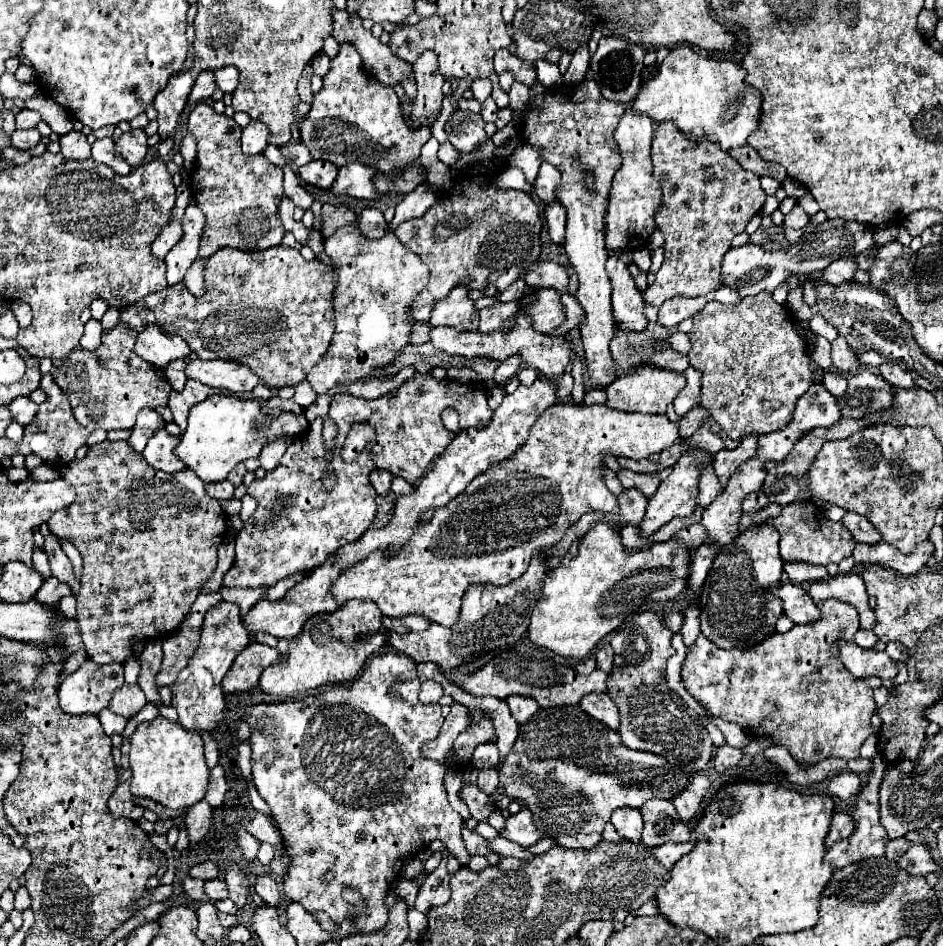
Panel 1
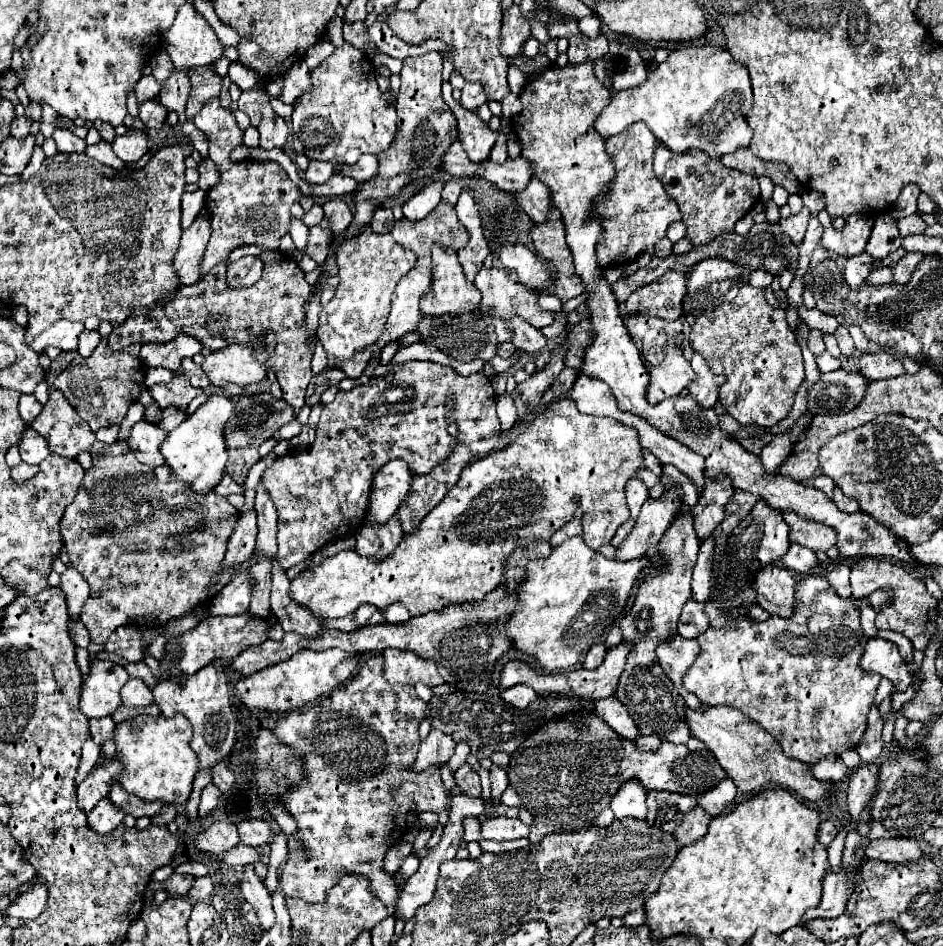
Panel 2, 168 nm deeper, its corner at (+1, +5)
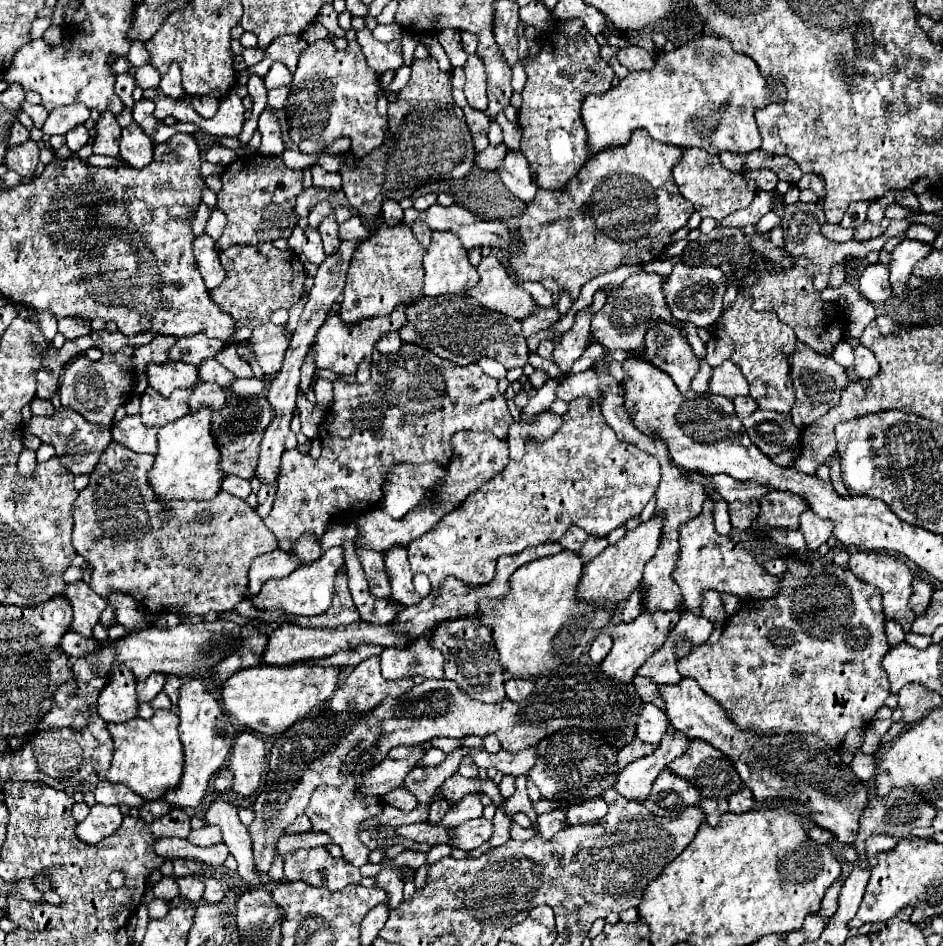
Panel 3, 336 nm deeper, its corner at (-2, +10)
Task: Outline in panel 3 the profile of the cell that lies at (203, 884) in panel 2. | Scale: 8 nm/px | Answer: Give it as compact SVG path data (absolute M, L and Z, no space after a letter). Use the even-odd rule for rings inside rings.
M182 876L176 878L176 884L180 888L180 896L192 904L198 904L202 900L202 890L204 890L204 882L200 876Z

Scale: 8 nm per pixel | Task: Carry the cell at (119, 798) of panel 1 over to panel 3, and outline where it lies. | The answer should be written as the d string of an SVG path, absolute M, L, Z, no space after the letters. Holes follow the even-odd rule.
M94 804L90 808L90 814L86 820L82 820L76 826L76 836L84 844L98 844L104 836L110 836L118 830L122 824L122 814L118 806L104 806L104 804Z

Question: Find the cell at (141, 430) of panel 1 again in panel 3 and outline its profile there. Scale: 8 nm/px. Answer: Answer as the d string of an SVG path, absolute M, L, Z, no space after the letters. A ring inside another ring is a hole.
M204 382L200 386L194 388L192 398L190 398L190 412L198 412L202 408L210 408L210 410L220 410L222 404L226 400L224 390L218 384L212 382Z

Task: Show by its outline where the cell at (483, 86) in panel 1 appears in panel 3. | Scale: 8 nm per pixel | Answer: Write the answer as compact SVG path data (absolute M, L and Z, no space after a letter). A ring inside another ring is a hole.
M478 54L468 56L464 72L466 72L464 94L468 98L468 104L472 108L476 108L476 110L486 110L488 108L488 98L486 98L486 70L484 70L482 58Z

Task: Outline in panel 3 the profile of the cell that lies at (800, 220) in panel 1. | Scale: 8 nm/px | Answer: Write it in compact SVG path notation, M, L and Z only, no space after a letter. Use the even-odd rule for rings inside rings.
M796 202L796 204L786 206L784 216L782 216L782 230L784 230L784 250L792 256L808 256L812 260L816 290L826 288L828 276L830 276L834 264L842 264L850 258L864 260L868 256L868 252L880 252L882 244L886 242L886 236L876 236L868 242L858 242L858 240L832 242L832 240L824 238L824 234L820 232L820 224L816 220L816 204L804 204L804 202Z

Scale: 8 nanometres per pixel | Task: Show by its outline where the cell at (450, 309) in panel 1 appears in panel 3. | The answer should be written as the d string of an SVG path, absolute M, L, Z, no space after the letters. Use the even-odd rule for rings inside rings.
M432 232L432 242L424 256L424 296L442 296L442 294L464 294L466 290L474 288L480 280L476 268L470 264L466 256L466 248L462 246L460 238L452 232Z

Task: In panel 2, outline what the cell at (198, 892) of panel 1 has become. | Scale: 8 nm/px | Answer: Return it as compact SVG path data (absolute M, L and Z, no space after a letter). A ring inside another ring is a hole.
M173 873L165 883L163 883L163 889L165 891L169 891L169 893L173 893L173 895L185 895L189 889L191 889L191 885L193 885L193 877L191 875L179 875L179 873Z

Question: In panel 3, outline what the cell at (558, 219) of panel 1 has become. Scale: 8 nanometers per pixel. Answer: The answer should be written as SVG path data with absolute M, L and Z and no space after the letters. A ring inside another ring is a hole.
M506 150L504 162L498 168L498 174L504 182L504 186L522 202L528 204L532 196L536 194L536 186L532 182L532 172L528 168L528 162L520 150Z

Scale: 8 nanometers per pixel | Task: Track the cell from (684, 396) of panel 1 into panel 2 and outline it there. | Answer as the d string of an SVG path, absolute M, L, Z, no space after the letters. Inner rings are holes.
M693 355L691 367L693 367L693 371L695 371L697 377L687 387L689 395L697 401L699 407L709 409L709 407L713 407L717 403L717 389L719 389L723 377L711 373L707 361L701 355Z

